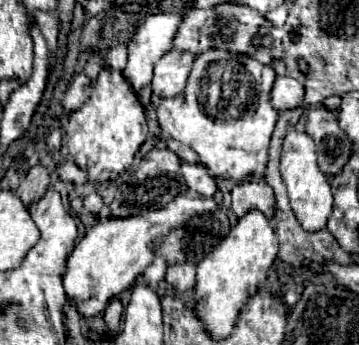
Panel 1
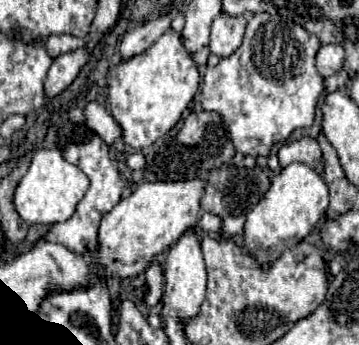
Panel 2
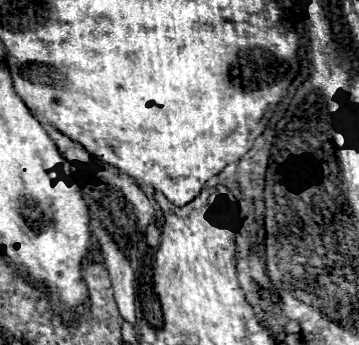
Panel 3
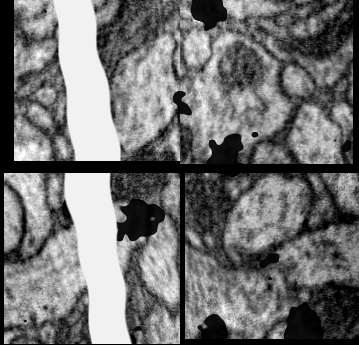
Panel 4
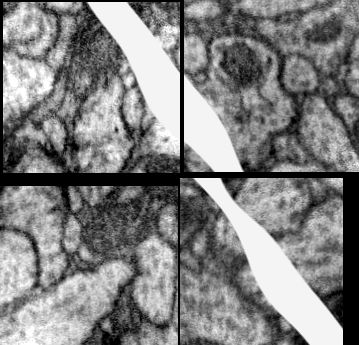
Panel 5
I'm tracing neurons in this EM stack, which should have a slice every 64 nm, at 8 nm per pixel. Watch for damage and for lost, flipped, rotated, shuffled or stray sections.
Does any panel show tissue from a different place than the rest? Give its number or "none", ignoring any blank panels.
3

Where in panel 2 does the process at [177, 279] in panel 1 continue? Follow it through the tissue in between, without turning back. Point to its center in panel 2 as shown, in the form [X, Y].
[233, 227]

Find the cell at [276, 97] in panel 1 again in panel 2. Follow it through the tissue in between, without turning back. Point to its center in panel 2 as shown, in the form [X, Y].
[331, 58]

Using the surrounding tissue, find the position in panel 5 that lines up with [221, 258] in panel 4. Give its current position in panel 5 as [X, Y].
[205, 269]

